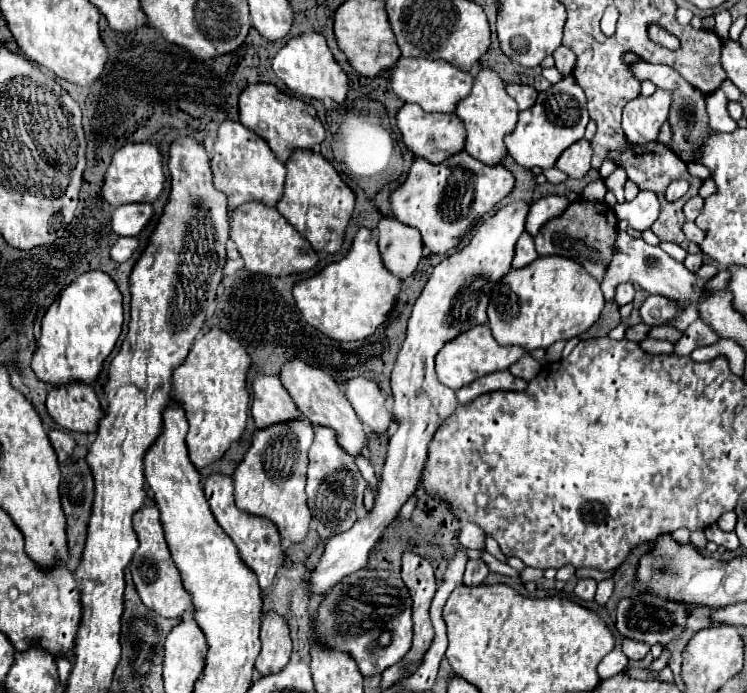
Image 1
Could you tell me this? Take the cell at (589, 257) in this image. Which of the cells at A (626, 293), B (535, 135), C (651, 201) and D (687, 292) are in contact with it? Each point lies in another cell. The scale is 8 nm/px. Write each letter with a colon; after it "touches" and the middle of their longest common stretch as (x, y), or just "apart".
A: apart
B: apart
C: touches (615, 213)
D: touches (611, 255)

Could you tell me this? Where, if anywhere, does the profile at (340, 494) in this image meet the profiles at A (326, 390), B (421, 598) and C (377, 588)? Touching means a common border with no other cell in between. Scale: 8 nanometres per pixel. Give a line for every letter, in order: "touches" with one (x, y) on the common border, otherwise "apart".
A: touches (336, 439)
B: apart
C: apart

